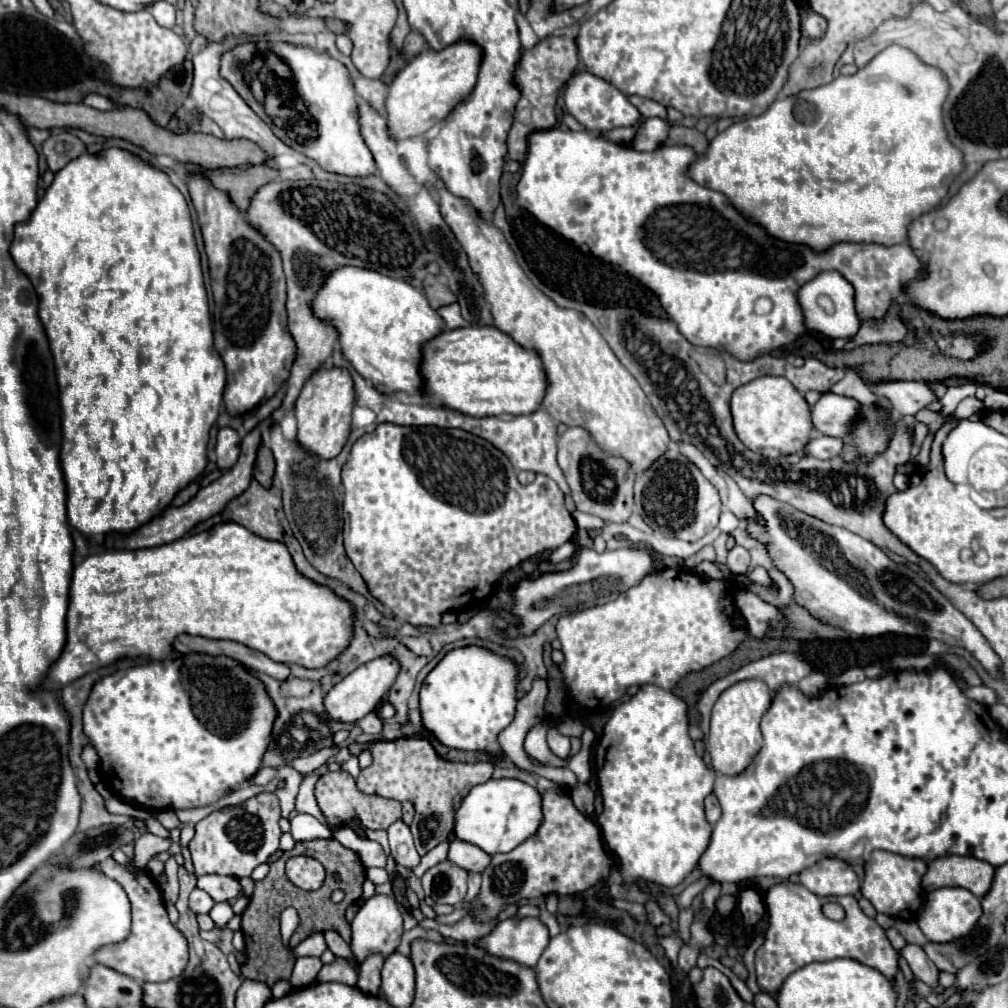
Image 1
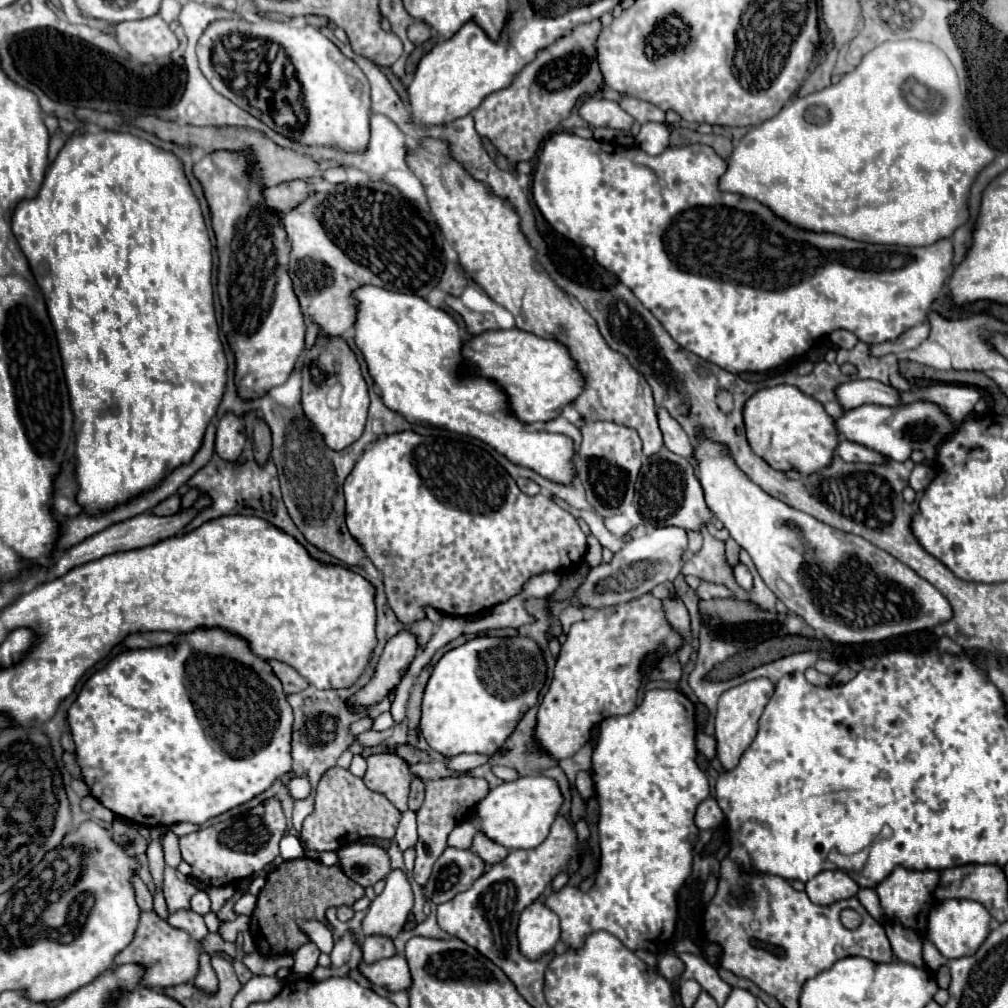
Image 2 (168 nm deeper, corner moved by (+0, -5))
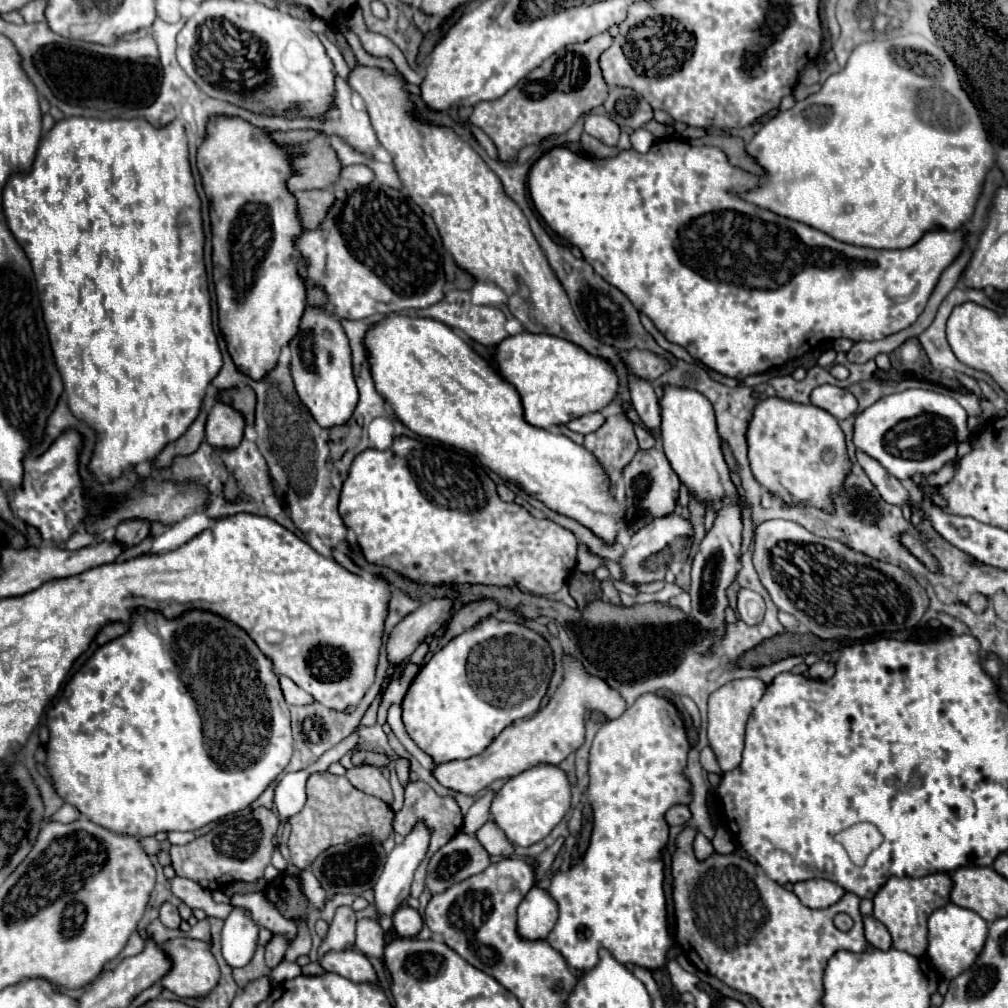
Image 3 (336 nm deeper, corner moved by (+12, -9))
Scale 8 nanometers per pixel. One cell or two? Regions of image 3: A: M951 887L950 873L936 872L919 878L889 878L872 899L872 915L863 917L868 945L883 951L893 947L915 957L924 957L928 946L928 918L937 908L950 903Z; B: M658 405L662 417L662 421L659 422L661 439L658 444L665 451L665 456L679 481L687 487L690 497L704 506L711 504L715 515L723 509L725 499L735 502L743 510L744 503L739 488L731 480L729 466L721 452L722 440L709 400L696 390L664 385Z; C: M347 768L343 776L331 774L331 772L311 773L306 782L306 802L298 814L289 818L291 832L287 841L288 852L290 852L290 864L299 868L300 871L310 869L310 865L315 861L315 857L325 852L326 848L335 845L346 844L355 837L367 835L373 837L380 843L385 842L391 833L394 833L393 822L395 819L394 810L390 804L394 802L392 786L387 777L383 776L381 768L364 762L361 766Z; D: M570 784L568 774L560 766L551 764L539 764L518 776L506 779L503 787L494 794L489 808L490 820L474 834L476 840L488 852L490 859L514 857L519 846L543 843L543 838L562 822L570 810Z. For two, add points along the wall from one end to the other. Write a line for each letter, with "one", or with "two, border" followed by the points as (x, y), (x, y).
A: two, border (872, 914), (888, 931), (892, 940), (892, 946)
B: one
C: two, border (345, 775), (358, 789), (382, 799), (389, 805)
D: two, border (490, 820), (503, 834), (516, 848)

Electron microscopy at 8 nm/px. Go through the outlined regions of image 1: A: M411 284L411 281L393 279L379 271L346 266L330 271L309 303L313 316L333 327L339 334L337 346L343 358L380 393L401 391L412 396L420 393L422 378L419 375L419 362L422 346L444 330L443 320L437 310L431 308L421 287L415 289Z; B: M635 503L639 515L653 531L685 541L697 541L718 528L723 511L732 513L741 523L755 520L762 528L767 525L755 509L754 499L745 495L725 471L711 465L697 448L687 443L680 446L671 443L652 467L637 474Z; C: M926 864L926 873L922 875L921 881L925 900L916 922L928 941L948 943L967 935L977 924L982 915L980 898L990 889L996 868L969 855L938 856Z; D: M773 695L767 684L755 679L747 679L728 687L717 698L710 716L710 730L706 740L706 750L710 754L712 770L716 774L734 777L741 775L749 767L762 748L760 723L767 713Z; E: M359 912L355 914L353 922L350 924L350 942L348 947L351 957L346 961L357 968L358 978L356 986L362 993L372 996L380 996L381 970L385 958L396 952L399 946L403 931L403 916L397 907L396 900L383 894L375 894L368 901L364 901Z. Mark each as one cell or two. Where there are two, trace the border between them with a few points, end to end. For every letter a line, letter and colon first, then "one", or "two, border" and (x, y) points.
A: one
B: two, border (678, 446), (716, 488), (723, 510)
C: two, border (925, 895), (930, 890), (939, 886), (962, 886), (979, 898)
D: one
E: two, border (384, 958), (377, 953), (373, 953), (366, 957), (357, 967)

